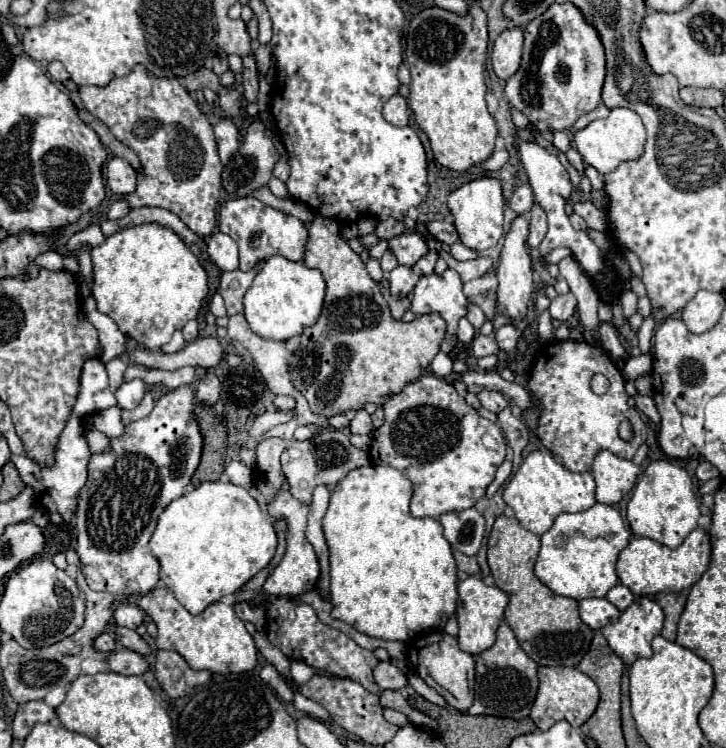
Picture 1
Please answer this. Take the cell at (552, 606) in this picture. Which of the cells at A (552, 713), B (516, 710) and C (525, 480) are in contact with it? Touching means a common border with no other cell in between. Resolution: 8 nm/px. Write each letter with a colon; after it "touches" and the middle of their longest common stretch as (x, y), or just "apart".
A: touches (557, 665)
B: touches (519, 644)
C: touches (526, 528)

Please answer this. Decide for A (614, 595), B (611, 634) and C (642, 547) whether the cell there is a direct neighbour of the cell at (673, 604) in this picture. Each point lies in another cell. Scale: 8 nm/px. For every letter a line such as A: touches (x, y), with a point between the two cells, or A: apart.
A: apart
B: touches (663, 612)
C: touches (670, 591)

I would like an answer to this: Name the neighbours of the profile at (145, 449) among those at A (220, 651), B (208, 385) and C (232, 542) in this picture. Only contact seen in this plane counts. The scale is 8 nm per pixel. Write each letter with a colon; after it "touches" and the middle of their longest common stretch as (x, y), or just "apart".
A: touches (148, 591)
B: touches (193, 393)
C: touches (154, 531)

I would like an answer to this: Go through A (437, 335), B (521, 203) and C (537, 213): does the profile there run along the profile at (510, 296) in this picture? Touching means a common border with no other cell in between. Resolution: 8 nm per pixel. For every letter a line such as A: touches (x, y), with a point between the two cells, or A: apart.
A: apart
B: touches (519, 214)
C: touches (528, 233)

